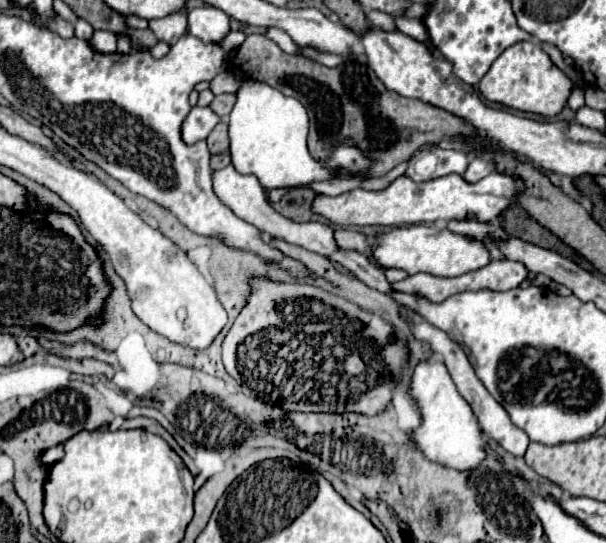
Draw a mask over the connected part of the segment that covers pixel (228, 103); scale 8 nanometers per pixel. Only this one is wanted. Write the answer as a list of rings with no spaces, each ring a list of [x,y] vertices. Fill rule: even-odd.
[[[222,94],[222,96],[214,96],[210,108],[216,112],[216,114],[230,114],[234,102],[232,102],[232,94]]]

